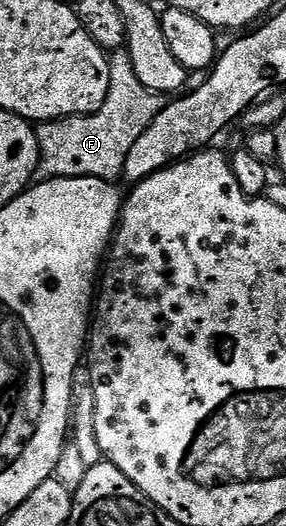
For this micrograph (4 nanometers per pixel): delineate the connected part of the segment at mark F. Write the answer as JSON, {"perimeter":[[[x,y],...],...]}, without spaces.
{"perimeter":[[[122,52],[115,53],[110,58],[110,91],[106,102],[96,113],[57,122],[43,122],[37,127],[41,177],[46,180],[51,178],[121,179],[132,144],[136,144],[136,140],[146,131],[151,120],[158,115],[159,109],[159,99],[140,84],[140,80],[134,75],[134,65],[129,57]]]}

